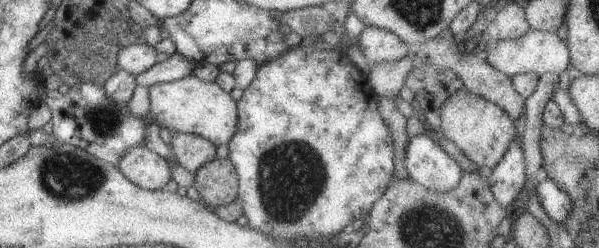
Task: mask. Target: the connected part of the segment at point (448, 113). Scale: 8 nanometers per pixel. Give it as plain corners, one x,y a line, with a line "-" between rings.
465,89
448,96
440,108
440,133
456,144
468,160
485,171
490,171
504,156
508,144
517,139
514,122
498,107

